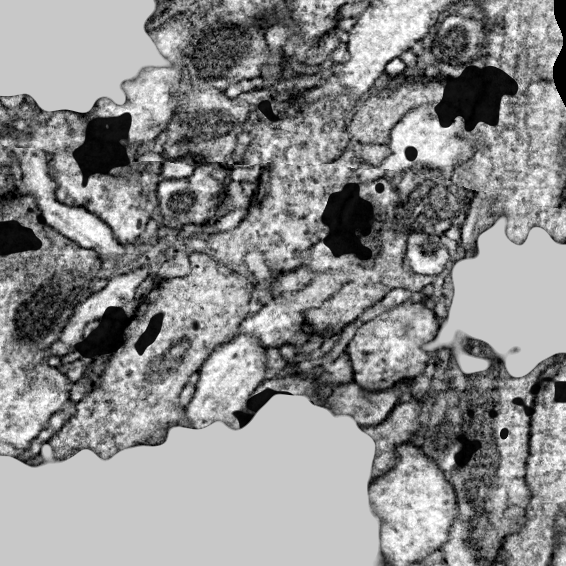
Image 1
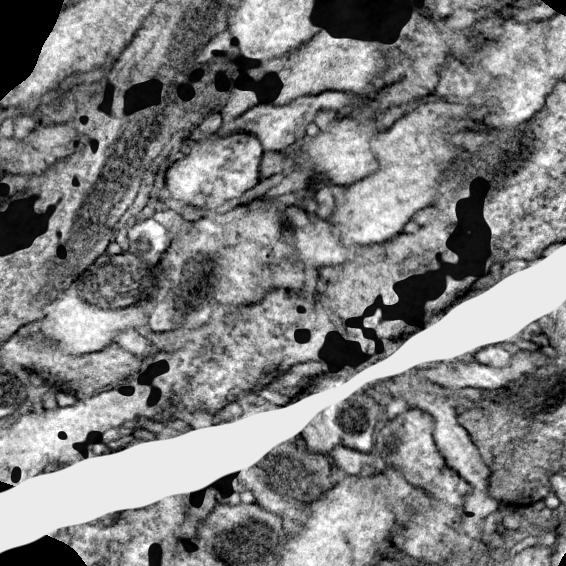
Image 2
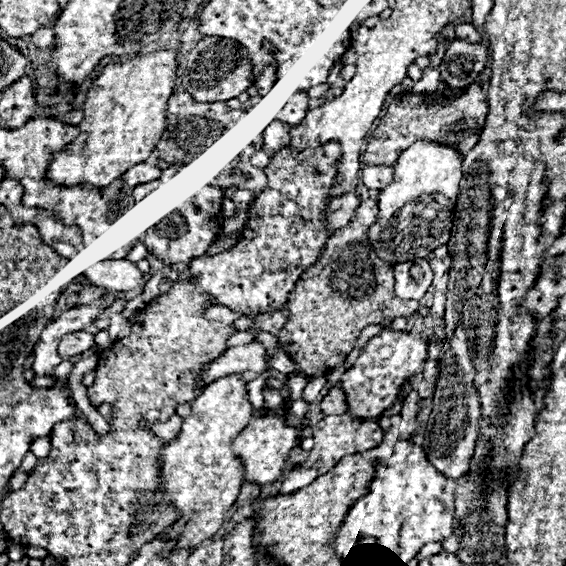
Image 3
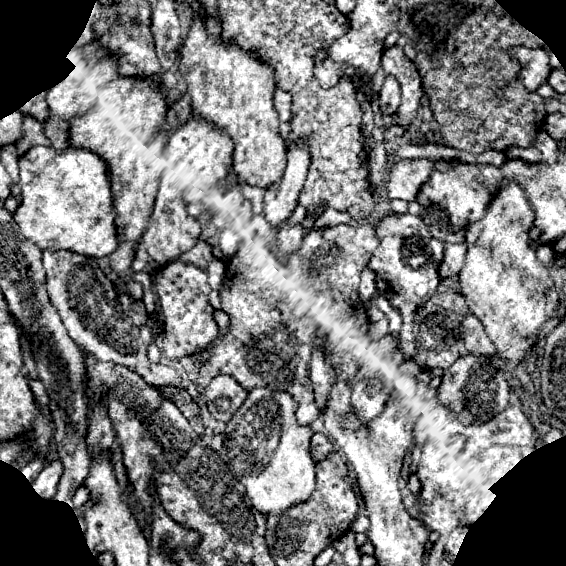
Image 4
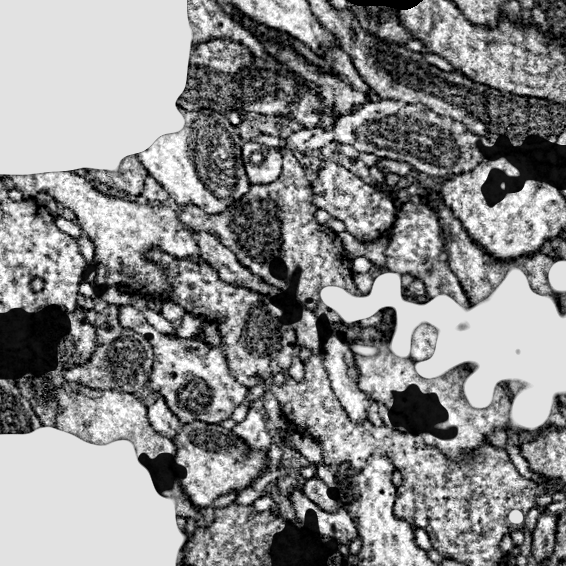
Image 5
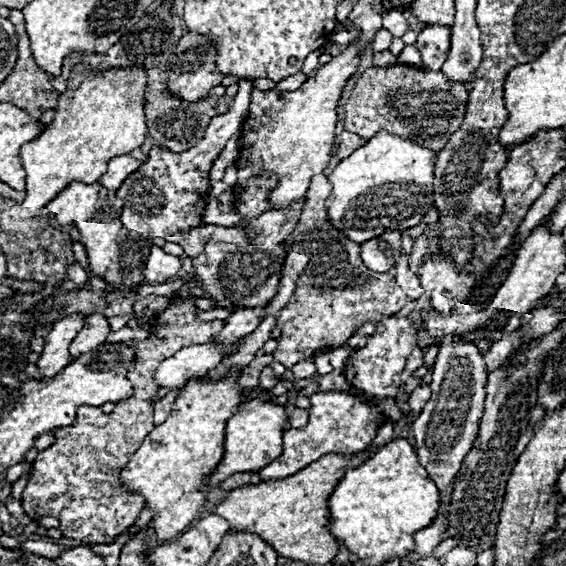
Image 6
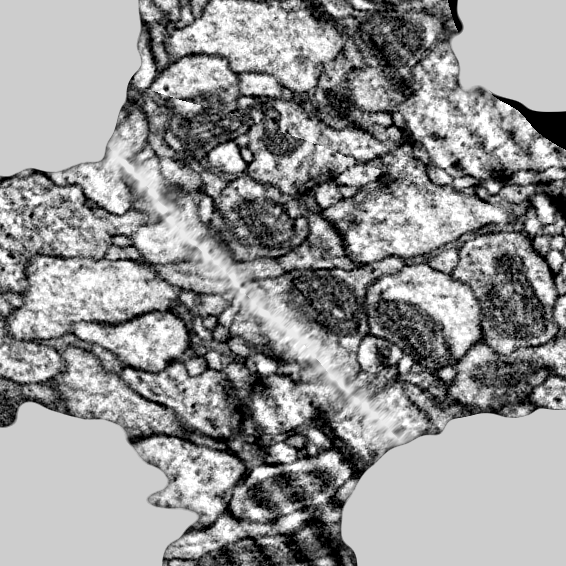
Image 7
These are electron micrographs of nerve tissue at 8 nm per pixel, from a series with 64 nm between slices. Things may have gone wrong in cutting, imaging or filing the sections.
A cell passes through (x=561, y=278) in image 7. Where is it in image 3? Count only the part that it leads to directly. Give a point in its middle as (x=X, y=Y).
(x=463, y=65)

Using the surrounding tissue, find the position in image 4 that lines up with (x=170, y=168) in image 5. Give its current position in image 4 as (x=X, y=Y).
(x=298, y=452)

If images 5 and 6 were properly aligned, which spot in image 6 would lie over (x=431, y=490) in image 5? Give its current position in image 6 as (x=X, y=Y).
(x=102, y=444)

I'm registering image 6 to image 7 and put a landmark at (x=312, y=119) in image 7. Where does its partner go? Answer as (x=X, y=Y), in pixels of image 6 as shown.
(x=171, y=151)

